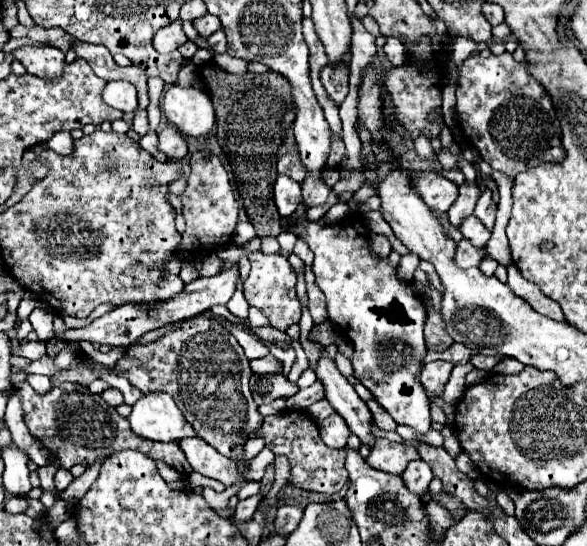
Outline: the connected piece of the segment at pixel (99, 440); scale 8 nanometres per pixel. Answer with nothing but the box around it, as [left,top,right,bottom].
[16,383,192,477]

